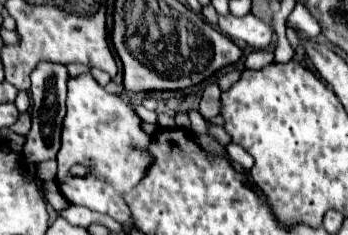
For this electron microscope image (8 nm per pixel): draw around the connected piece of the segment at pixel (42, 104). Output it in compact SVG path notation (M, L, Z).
M37 63L31 73L31 117L33 127L25 137L23 155L29 163L41 163L47 159L55 159L59 143L61 143L61 123L65 117L65 95L67 95L67 67L59 63Z

